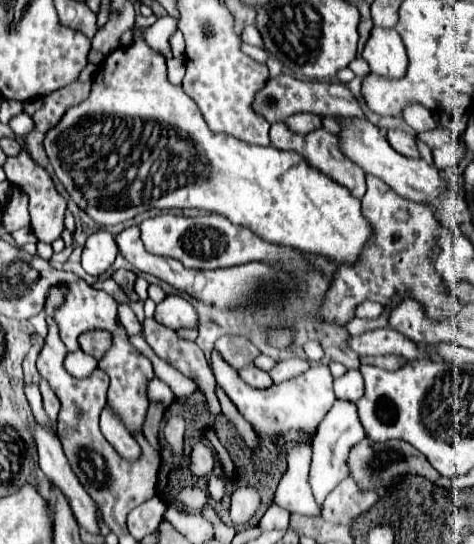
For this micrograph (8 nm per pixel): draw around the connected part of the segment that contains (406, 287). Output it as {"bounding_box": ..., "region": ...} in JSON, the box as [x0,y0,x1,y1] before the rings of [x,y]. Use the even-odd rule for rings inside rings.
{"bounding_box":[322,173,458,323],"region":[[[366,173],[366,195],[362,197],[362,213],[372,223],[372,239],[362,255],[362,263],[356,267],[338,267],[334,285],[326,295],[326,305],[322,317],[326,321],[348,323],[354,317],[354,309],[358,303],[372,299],[380,305],[390,305],[396,295],[404,299],[414,299],[426,309],[426,315],[432,321],[446,321],[446,317],[454,317],[454,305],[458,299],[450,295],[450,285],[442,275],[440,257],[446,258],[446,249],[453,247],[454,231],[444,227],[432,211],[432,205],[414,203],[410,199],[398,197],[384,181]],[[398,209],[408,209],[410,221],[398,221],[394,213]],[[434,251],[440,251],[439,256]]]}

